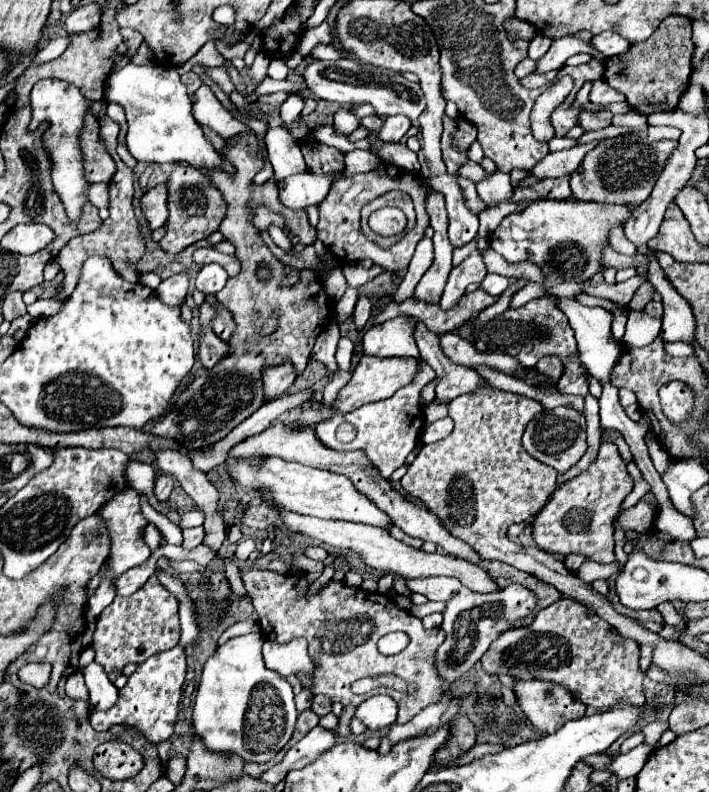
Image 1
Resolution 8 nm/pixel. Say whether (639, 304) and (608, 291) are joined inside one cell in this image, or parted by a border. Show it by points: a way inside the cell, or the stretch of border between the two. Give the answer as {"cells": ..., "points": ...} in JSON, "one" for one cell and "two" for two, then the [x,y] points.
{"cells":"two","points":[[629,309],[629,304],[635,292],[642,284],[649,282]]}

